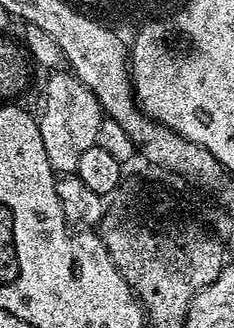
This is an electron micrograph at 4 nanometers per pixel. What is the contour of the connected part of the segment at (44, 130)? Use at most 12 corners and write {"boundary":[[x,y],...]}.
{"boundary":[[77,75],[44,83],[46,161],[76,172],[106,116]]}

